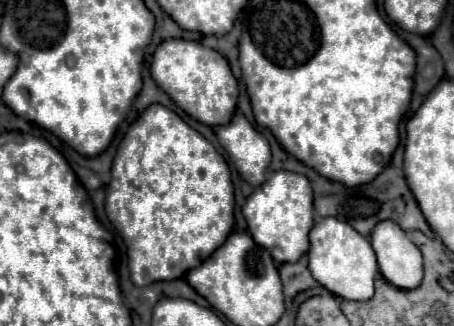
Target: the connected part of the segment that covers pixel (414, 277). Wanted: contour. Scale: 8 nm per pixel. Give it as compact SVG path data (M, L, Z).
M381 221L371 233L379 271L399 289L415 289L423 279L423 259L419 247L393 221Z

